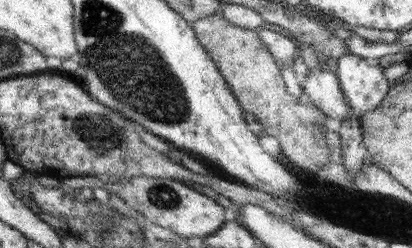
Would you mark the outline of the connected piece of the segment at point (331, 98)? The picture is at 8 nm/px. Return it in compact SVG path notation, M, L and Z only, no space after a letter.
M324 66L320 72L311 72L304 81L304 93L328 117L343 121L352 112L343 93L339 76Z

